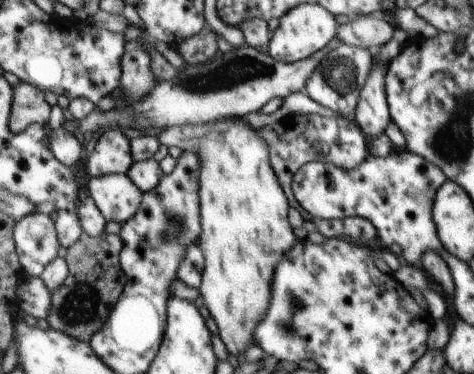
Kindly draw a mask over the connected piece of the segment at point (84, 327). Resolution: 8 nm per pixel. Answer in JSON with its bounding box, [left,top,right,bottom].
[46,234,127,342]

